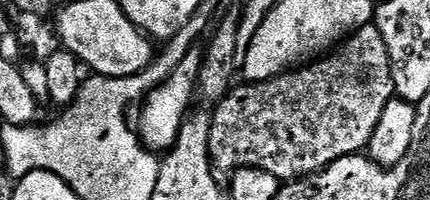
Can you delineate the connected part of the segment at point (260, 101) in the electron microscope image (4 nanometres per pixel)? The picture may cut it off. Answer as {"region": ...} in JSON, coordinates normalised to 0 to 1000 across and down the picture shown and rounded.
{"region":[[[872,120],[842,130],[800,215],[774,285],[756,305],[728,300],[686,355],[653,365],[600,420],[551,420],[500,530],[488,585],[493,650],[484,770],[493,785],[495,830],[523,875],[537,875],[553,845],[605,845],[637,875],[653,915],[677,915],[691,890],[749,860],[798,780],[853,750],[888,565],[916,495],[921,420],[912,390],[912,320],[898,215]]]}

